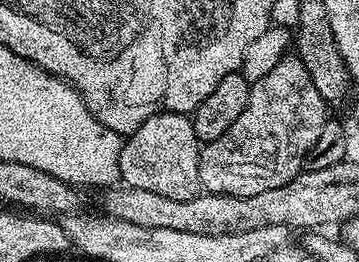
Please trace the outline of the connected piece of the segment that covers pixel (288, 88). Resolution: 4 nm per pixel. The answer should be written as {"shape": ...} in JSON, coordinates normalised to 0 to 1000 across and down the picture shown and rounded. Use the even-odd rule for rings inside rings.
{"shape":[[[799,206],[735,294],[699,317],[691,401],[680,431],[669,431],[669,447],[646,462],[646,492],[635,492],[624,523],[602,523],[602,538],[571,550],[554,573],[554,702],[588,744],[646,752],[702,752],[702,737],[738,737],[747,721],[802,706],[813,676],[825,676],[847,649],[858,569],[869,569],[880,523],[891,523],[891,492],[903,492],[914,462],[908,420],[914,397],[891,370],[880,324],[869,324],[869,294],[858,294],[858,263],[847,263],[827,206]]]}

